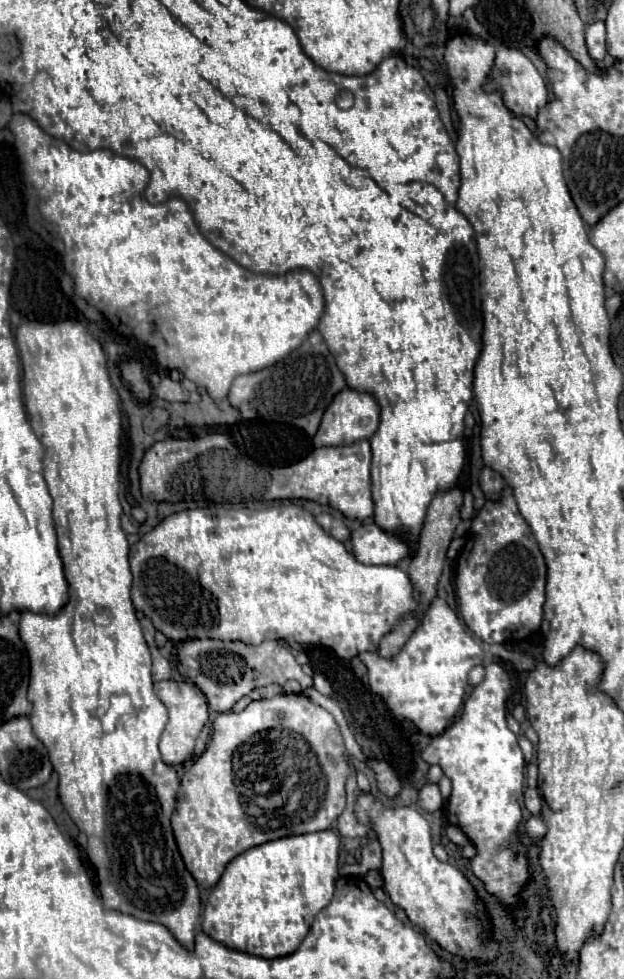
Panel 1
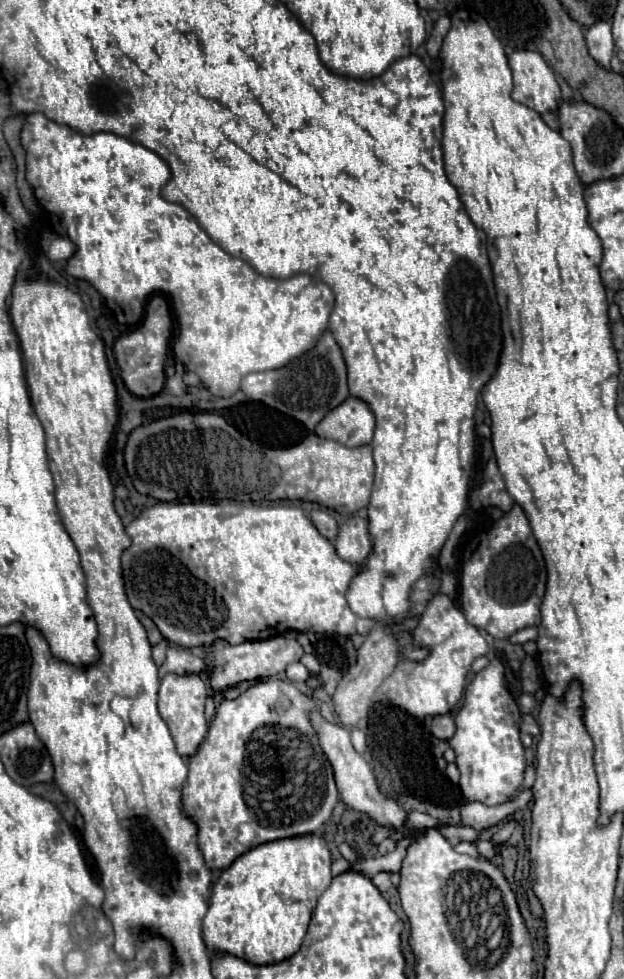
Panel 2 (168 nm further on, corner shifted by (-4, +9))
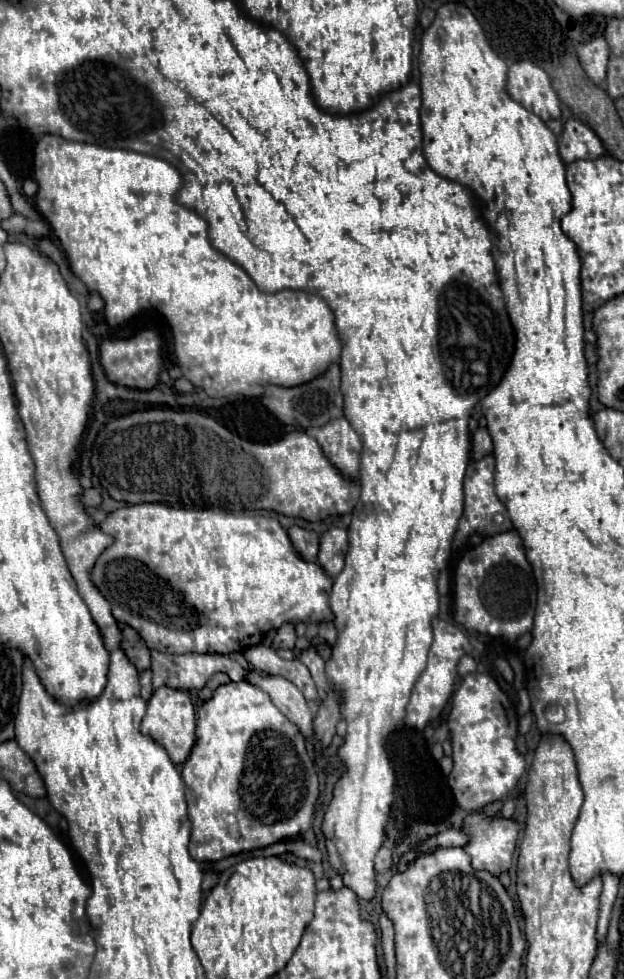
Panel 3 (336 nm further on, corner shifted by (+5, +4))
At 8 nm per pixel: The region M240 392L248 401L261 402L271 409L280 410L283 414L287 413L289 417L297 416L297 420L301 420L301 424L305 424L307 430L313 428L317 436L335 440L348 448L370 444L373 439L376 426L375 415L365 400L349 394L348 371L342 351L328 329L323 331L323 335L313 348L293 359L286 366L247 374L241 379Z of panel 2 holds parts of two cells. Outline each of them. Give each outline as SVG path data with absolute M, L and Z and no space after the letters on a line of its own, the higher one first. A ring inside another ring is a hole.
M328 329L323 331L323 335L313 348L286 366L247 374L241 379L240 392L248 401L261 402L271 409L287 413L289 417L297 416L297 420L301 420L301 424L305 424L307 430L315 430L328 412L332 412L350 396L348 371L342 351Z
M348 396L315 428L314 434L335 440L348 448L370 444L376 426L369 404L356 396Z

